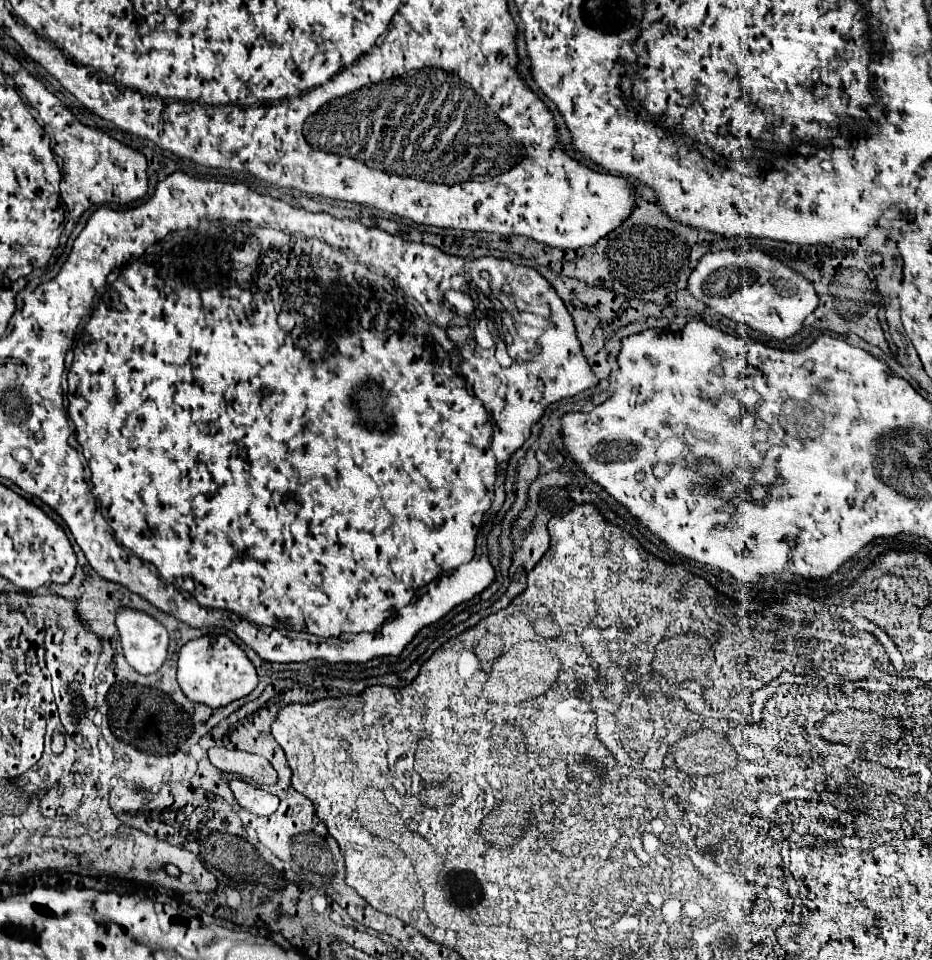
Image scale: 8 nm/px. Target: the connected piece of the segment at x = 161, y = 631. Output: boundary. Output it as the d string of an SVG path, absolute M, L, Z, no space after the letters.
M120 607L116 627L128 663L142 675L156 673L168 657L168 633L162 623L134 607Z

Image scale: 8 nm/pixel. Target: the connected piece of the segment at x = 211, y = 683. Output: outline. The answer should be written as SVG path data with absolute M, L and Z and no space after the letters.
M204 635L192 639L178 651L178 683L190 701L222 707L246 697L258 685L258 675L248 655L226 635Z

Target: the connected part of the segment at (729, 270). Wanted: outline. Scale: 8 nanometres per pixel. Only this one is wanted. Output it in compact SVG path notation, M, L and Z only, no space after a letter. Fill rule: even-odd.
M732 249L704 255L688 277L688 293L704 305L712 307L716 313L776 339L796 335L804 319L818 305L812 283L782 265L778 259L770 257L768 263L760 265L754 263L748 255Z

